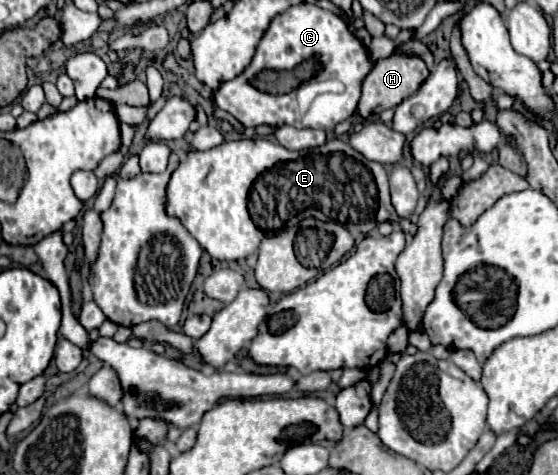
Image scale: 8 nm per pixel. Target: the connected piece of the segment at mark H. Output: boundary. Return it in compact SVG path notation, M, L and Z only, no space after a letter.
M392 52L388 58L376 60L370 74L362 84L362 100L358 104L358 112L362 118L368 118L374 112L382 112L386 108L396 108L404 98L412 96L418 86L428 78L428 68L420 56L408 56L400 52Z

